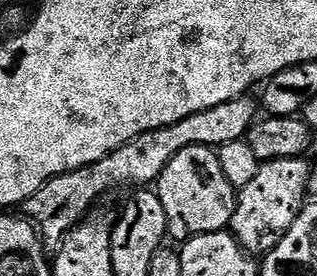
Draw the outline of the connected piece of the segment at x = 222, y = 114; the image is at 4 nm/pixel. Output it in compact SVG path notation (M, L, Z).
M244 96L229 100L225 104L217 104L217 108L185 116L185 120L177 120L177 124L145 132L129 140L109 156L85 168L77 168L73 172L65 172L61 176L50 178L41 188L37 188L37 192L33 192L31 198L24 200L21 207L22 217L35 225L43 239L44 250L48 255L54 256L63 247L67 233L92 213L98 207L95 205L106 194L111 194L122 186L143 188L154 183L161 176L161 172L165 172L165 164L169 164L169 160L177 156L177 152L190 146L218 148L225 144L244 141L260 114L260 103L256 99L254 102L251 96Z

